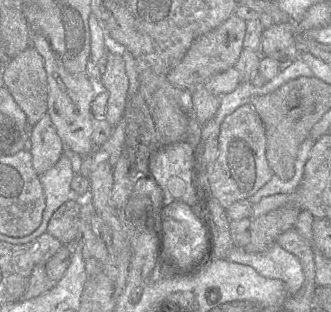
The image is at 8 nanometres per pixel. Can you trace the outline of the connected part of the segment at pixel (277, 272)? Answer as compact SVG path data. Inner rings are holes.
M276 242L262 253L248 253L243 248L234 246L226 260L250 266L265 278L282 281L288 296L295 295L305 280L299 259Z

